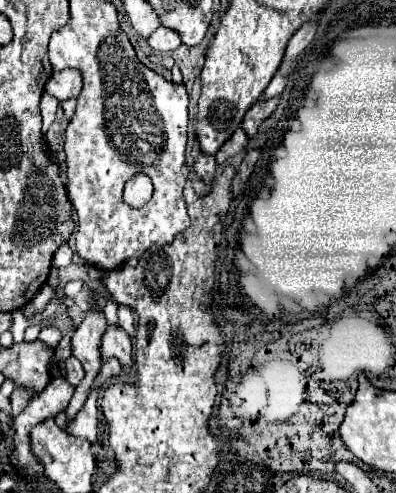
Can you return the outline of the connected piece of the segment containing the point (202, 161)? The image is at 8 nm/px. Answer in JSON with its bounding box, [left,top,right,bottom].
[194,153,216,183]

